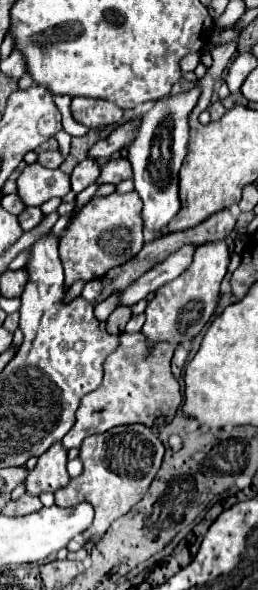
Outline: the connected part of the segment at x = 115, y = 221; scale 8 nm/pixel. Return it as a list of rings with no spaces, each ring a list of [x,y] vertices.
[[[136,191],[124,195],[112,193],[108,197],[92,197],[90,203],[82,207],[80,215],[60,237],[60,259],[64,265],[66,287],[70,287],[78,279],[92,281],[104,277],[104,273],[108,273],[110,267],[126,263],[126,259],[132,259],[142,249],[144,239],[140,211],[142,199]]]

